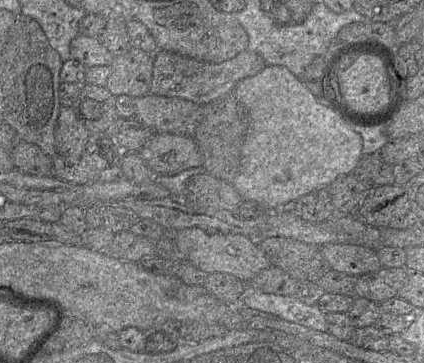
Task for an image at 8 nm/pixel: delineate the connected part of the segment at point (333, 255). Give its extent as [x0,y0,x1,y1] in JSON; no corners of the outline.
[321,244,381,277]

